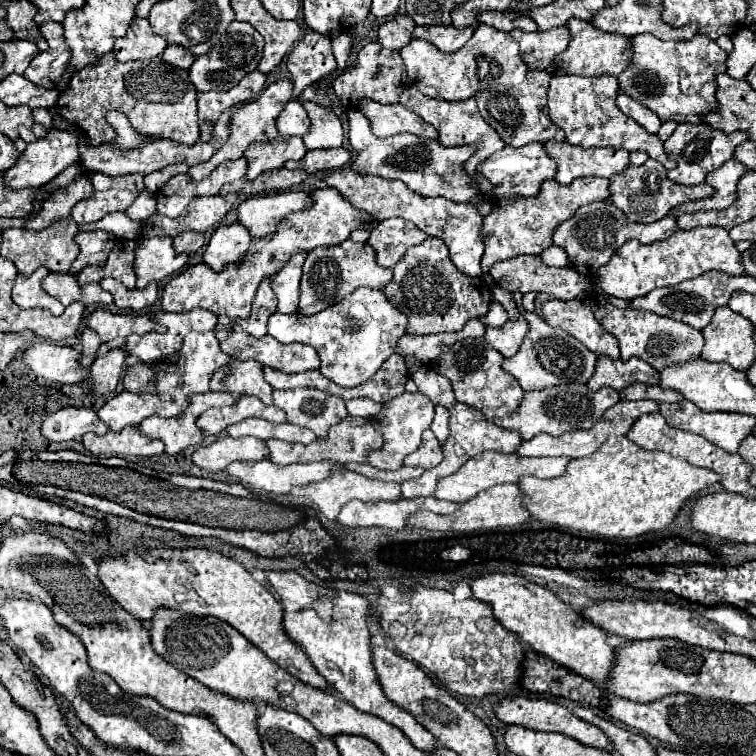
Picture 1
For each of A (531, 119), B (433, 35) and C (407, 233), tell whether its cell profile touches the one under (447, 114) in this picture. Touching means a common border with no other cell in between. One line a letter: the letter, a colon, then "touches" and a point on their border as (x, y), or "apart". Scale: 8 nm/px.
A: touches (487, 122)
B: apart
C: apart

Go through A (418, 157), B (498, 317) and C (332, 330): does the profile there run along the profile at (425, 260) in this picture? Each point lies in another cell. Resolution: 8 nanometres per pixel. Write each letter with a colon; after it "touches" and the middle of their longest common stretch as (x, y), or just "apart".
A: apart
B: touches (488, 309)
C: touches (398, 309)

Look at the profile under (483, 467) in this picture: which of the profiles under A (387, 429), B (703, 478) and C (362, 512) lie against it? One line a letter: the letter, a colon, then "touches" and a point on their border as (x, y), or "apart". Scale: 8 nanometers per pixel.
A: apart
B: touches (544, 478)
C: touches (445, 500)

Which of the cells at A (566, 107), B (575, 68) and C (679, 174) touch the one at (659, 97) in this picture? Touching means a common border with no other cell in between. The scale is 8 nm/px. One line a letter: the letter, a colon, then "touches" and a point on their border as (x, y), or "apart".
A: touches (617, 83)
B: touches (631, 57)
C: touches (690, 122)

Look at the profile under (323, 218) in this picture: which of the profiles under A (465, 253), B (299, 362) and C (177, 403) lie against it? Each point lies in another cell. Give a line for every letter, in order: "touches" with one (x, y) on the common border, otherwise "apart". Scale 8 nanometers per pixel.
A: touches (351, 203)
B: touches (227, 335)
C: touches (216, 335)

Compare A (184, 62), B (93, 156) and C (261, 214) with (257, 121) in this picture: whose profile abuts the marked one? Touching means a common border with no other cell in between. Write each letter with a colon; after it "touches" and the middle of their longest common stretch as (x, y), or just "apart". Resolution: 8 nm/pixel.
A: apart
B: touches (223, 143)
C: apart

